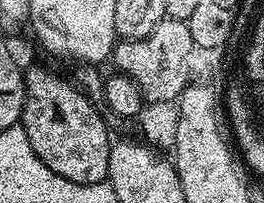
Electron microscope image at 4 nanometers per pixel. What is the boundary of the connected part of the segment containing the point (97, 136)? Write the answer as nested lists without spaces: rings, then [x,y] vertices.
[[[44,67],[27,68],[19,126],[24,127],[26,137],[30,137],[30,149],[34,149],[58,177],[75,183],[105,182],[113,140],[108,139],[108,127],[100,116],[101,108],[89,100],[75,82],[67,81]]]

